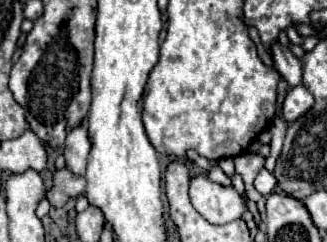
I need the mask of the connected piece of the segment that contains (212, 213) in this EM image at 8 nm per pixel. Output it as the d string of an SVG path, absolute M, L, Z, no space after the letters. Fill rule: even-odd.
M207 173L191 179L189 197L193 207L209 223L215 223L215 225L241 219L241 215L247 211L245 195L241 195L233 185L221 185L211 181Z

